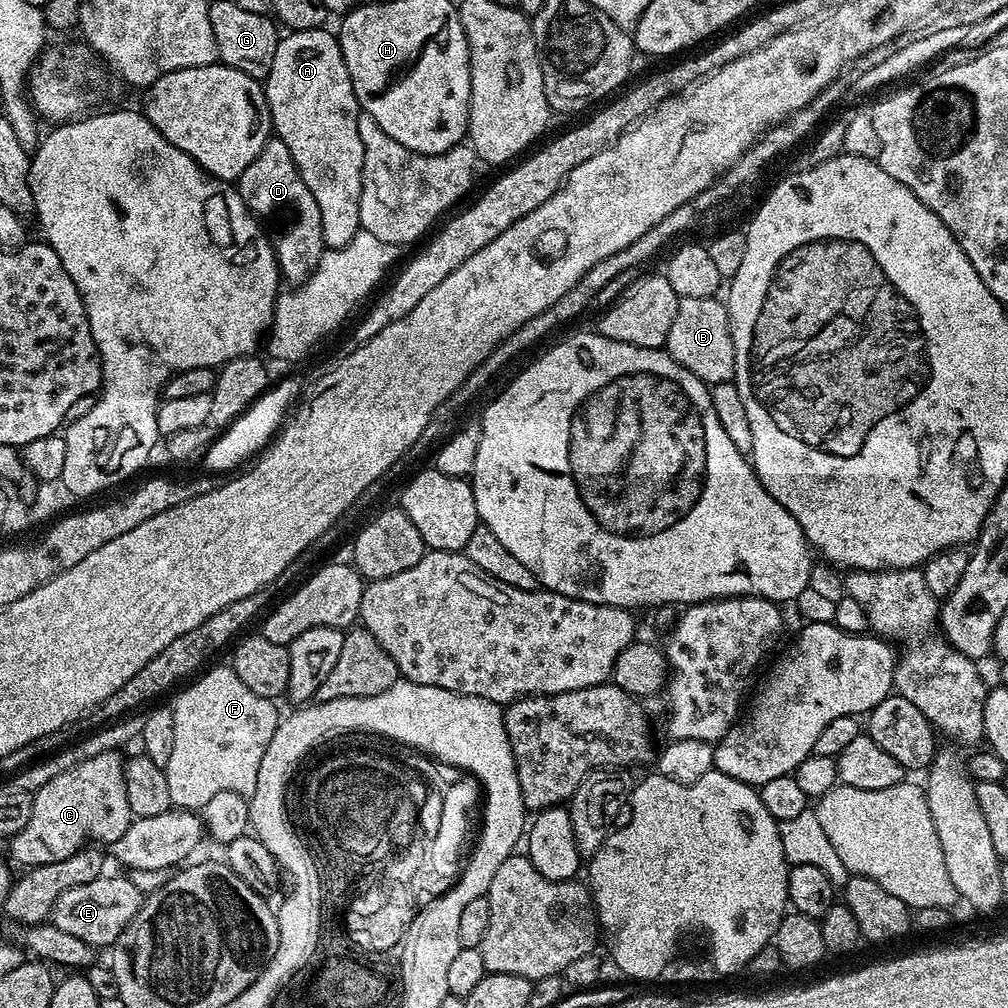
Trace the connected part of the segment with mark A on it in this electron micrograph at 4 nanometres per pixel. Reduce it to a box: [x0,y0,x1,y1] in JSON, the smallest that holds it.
[263,27,364,249]

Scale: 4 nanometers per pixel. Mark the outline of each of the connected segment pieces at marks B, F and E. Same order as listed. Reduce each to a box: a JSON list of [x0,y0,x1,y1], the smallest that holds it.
[[666,296,736,386],[163,666,282,810],[50,874,145,949]]

